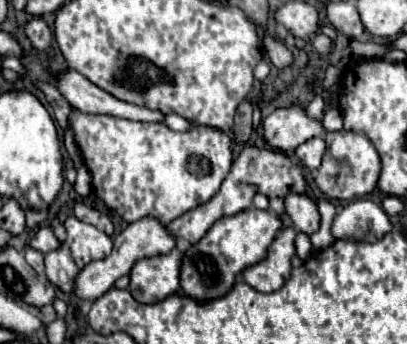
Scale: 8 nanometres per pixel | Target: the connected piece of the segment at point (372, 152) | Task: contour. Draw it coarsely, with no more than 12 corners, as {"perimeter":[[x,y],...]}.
{"perimeter":[[328,132],[314,172],[332,200],[376,188],[382,166],[368,136]]}

